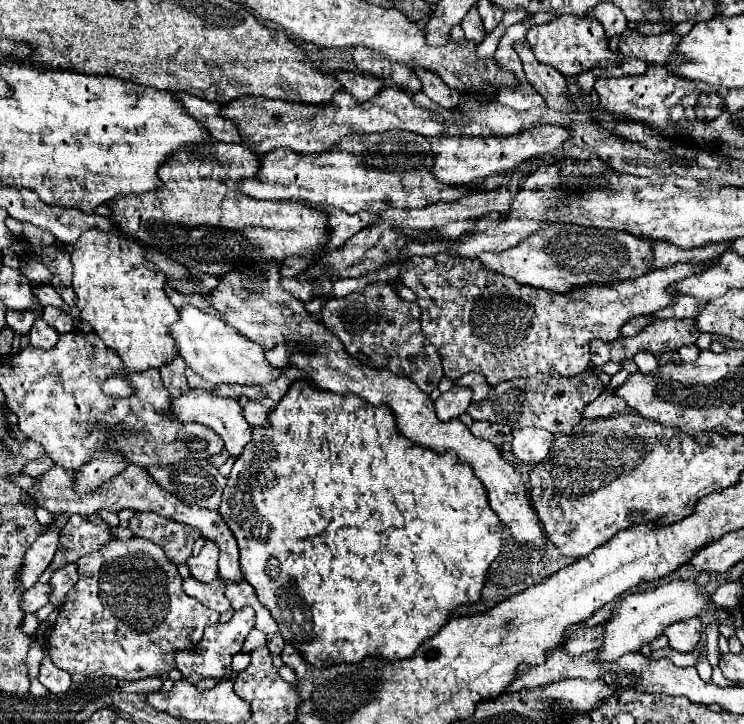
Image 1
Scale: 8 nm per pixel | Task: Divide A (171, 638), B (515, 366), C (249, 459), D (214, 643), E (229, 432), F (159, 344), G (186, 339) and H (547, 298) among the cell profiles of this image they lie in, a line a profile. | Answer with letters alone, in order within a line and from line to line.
A
B H
C
D
E
F
G

